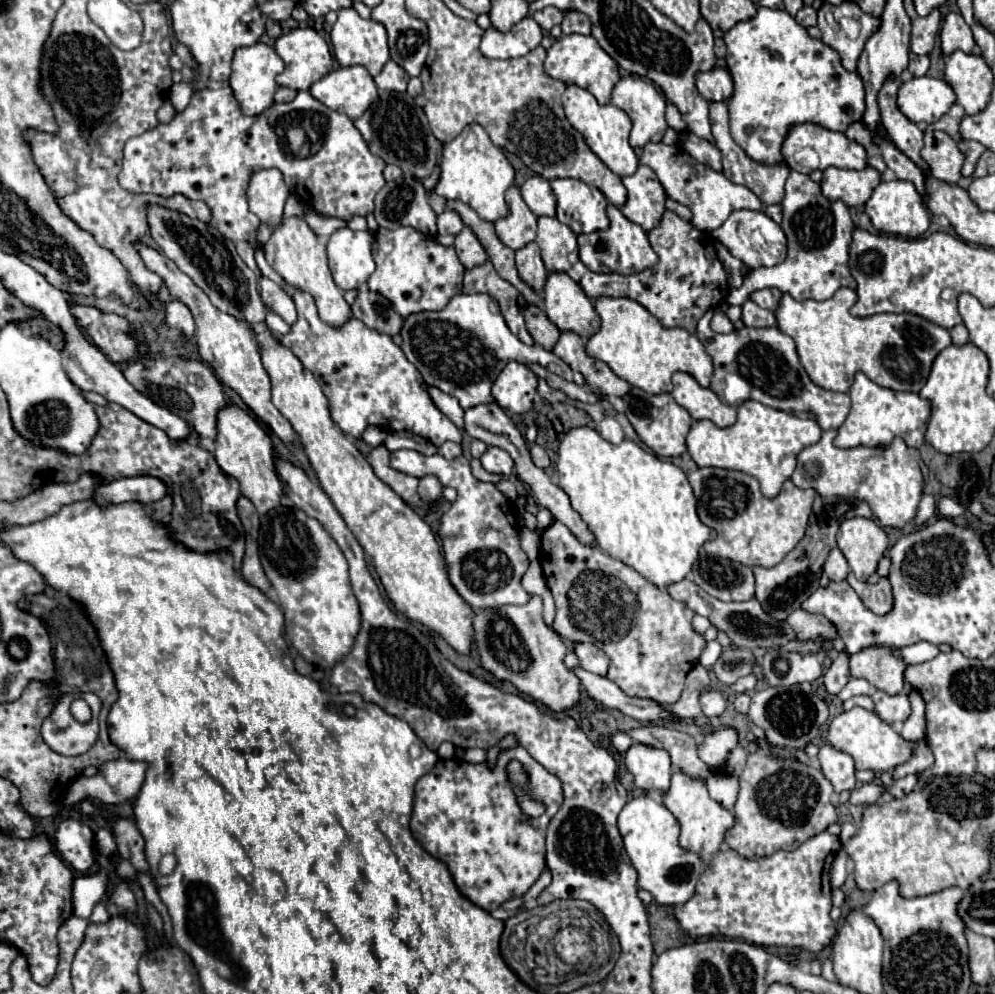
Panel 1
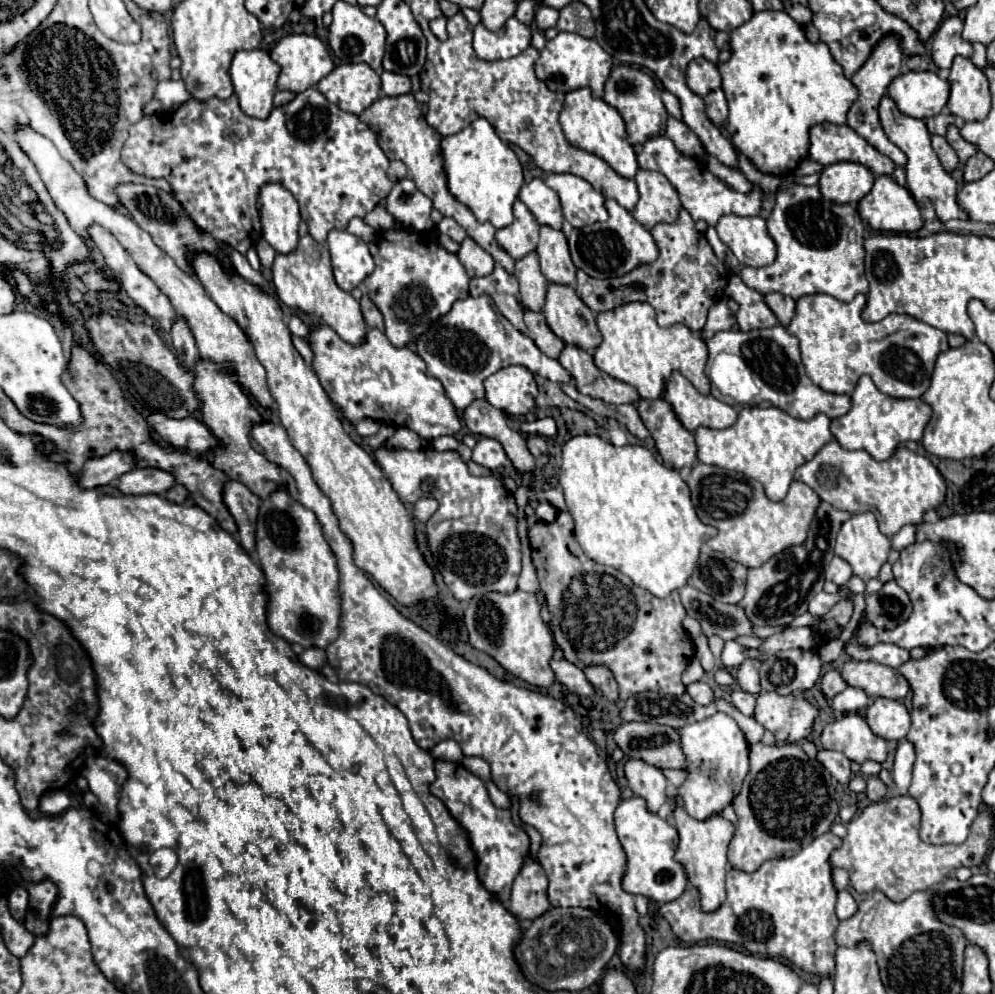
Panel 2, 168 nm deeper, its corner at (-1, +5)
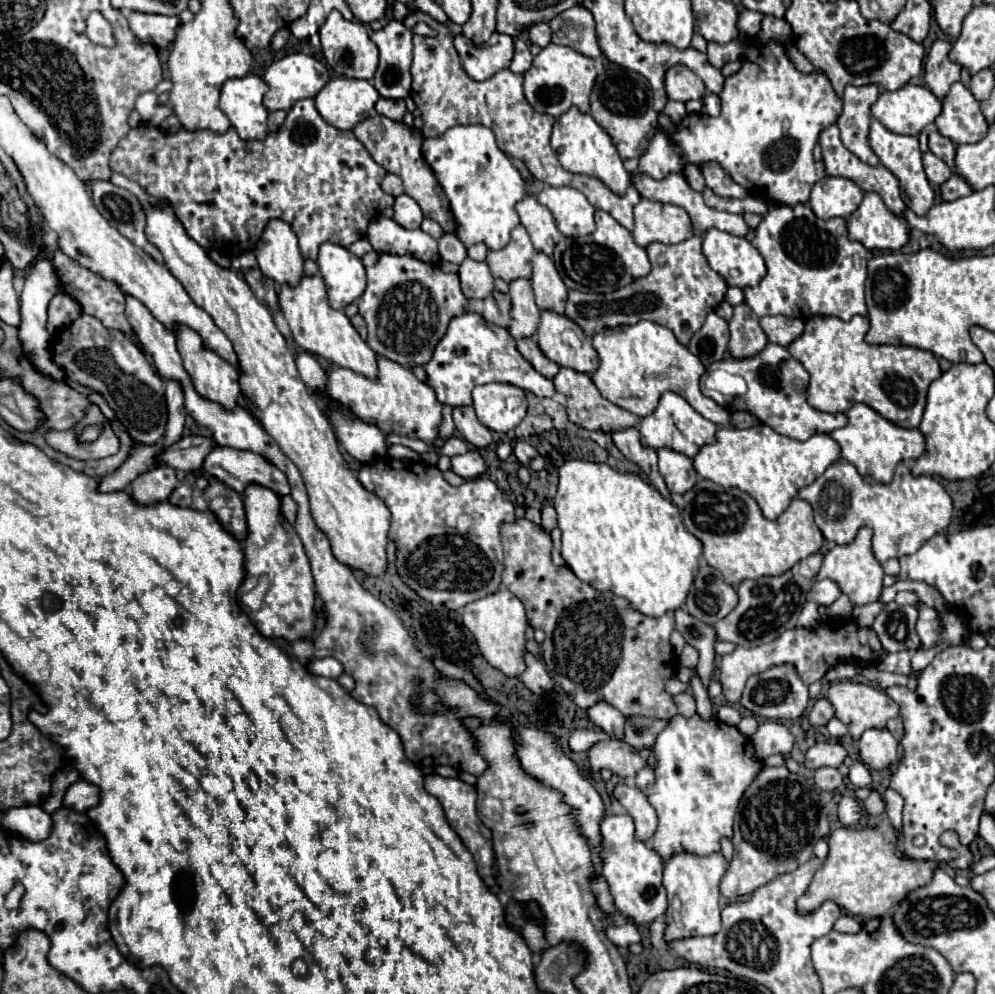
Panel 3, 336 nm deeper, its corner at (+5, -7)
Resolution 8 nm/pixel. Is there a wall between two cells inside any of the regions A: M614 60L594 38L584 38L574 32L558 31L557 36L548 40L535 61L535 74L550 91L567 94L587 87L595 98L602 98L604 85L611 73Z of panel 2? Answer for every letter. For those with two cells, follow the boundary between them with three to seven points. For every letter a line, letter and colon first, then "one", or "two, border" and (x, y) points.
A: one

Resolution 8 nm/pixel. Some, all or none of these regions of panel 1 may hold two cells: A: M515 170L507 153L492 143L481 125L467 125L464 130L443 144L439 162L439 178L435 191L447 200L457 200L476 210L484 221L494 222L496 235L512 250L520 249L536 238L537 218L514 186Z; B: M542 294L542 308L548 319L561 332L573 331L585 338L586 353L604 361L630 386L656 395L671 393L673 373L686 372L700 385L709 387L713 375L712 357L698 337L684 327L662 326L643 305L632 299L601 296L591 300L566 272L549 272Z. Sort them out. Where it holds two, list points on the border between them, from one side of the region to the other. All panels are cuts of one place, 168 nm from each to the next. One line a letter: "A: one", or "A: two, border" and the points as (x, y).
A: two, border (512, 185), (504, 193), (507, 213), (495, 222)
B: two, border (593, 300), (593, 306), (600, 319), (600, 326), (598, 330), (586, 339)

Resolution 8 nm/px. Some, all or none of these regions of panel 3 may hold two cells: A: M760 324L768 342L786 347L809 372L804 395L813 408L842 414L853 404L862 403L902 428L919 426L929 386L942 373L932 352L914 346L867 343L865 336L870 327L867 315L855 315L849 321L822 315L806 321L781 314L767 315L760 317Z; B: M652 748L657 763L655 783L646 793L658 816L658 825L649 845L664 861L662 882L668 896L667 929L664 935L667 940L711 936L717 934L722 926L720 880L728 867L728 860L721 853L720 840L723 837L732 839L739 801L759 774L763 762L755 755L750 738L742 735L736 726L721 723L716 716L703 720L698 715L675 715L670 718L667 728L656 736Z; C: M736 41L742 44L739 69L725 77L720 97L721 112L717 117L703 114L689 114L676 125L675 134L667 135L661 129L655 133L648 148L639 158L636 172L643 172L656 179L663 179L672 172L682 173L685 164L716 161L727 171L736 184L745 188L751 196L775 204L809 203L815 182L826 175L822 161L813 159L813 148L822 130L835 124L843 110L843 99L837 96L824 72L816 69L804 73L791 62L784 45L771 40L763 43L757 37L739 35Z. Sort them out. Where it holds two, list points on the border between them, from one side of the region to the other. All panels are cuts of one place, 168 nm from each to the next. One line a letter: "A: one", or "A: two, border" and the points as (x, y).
A: two, border (804, 321), (799, 335), (785, 346)
B: two, border (720, 851), (699, 855), (682, 850), (663, 860)
C: one

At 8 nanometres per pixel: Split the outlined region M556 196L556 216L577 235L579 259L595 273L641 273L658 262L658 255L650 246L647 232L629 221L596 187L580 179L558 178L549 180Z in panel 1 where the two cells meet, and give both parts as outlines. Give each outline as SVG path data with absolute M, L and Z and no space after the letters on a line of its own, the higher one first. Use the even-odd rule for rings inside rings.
M558 178L549 180L556 196L556 216L560 223L568 225L575 235L607 231L609 201L596 187L586 185L580 179Z
M608 205L607 216L610 221L610 228L607 231L593 231L593 233L577 235L579 259L589 271L630 275L641 273L658 262L658 255L650 246L647 232L640 225L624 217L615 205Z

